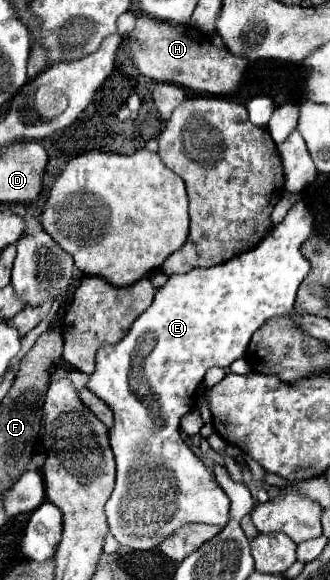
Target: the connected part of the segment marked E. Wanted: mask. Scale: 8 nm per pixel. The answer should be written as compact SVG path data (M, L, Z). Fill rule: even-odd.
M299 200L257 248L211 268L193 268L187 274L171 274L169 280L157 288L153 304L133 322L125 338L117 344L103 344L97 350L95 372L87 380L87 388L113 412L109 444L117 462L117 480L113 494L105 504L105 514L109 532L121 546L131 550L155 550L169 534L175 534L175 530L185 524L225 526L229 522L230 500L205 464L181 440L179 420L193 410L195 388L211 366L229 368L231 362L245 354L255 330L269 318L293 310L295 292L311 268L299 252L299 246L311 232L313 216L305 202Z

